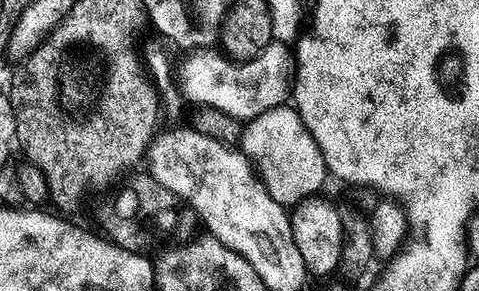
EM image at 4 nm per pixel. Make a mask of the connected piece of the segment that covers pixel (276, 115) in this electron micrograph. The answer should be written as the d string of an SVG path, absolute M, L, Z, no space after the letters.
M291 104L279 105L249 120L238 145L271 198L285 207L295 207L306 198L317 196L323 190L320 188L324 180L329 180L322 151L300 113Z

